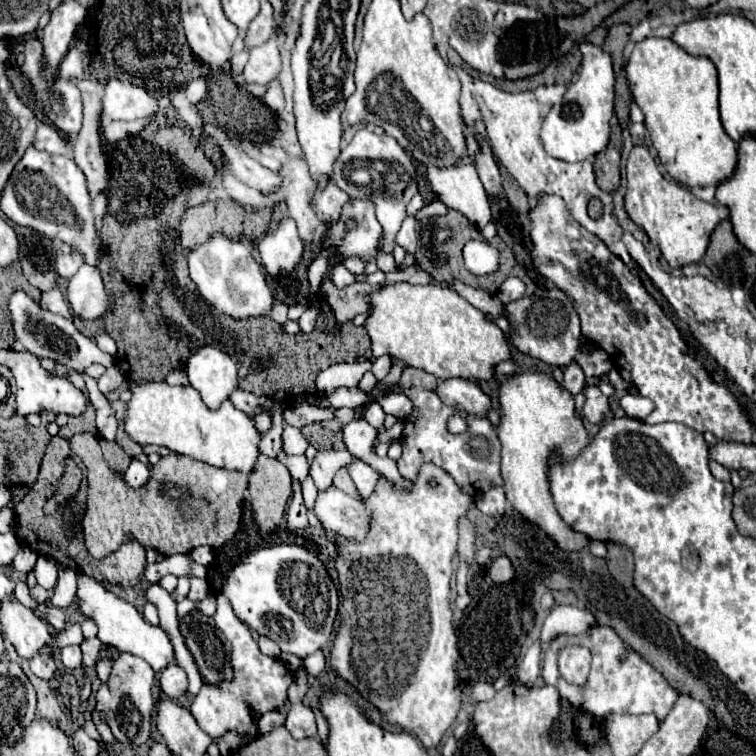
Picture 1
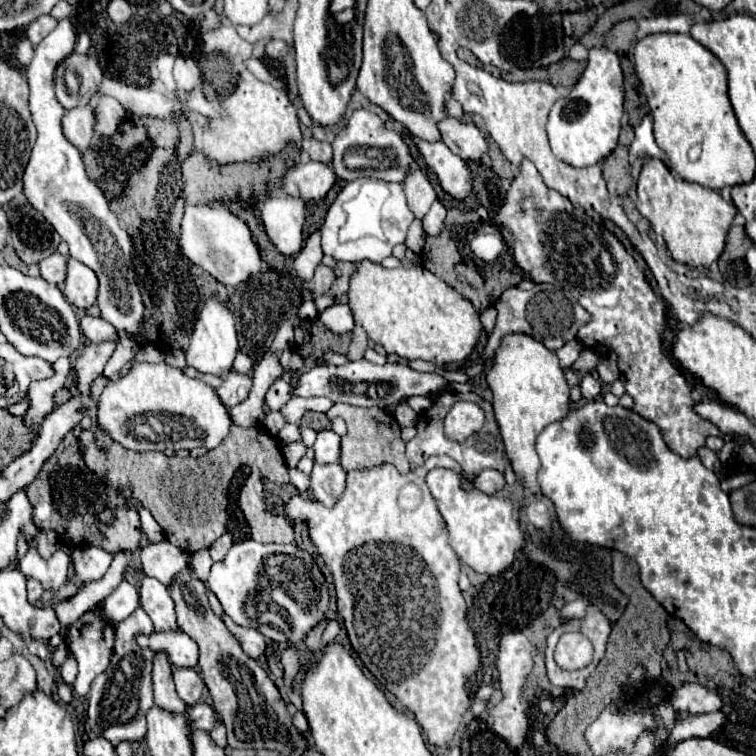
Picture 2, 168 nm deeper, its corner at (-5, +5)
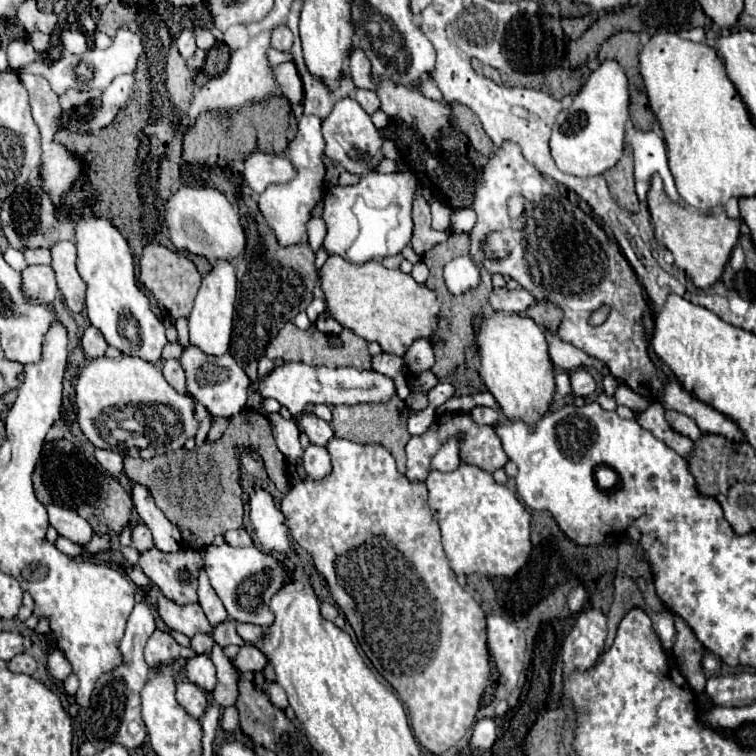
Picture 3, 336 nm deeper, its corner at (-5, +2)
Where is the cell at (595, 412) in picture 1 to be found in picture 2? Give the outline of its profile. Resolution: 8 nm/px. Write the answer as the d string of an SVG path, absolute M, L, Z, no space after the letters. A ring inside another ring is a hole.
M587 373L587 375L581 379L581 391L583 391L583 397L585 397L587 401L597 399L597 395L601 393L601 383L599 383L599 379L595 379L593 375Z

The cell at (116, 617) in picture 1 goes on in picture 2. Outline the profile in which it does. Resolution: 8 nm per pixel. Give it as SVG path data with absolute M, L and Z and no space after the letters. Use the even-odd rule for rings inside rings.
M153 631L149 635L137 633L137 643L153 653L165 653L175 667L197 665L197 643L183 631Z

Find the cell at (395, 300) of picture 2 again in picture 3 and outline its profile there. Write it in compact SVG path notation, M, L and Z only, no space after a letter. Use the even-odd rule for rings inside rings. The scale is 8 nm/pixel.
M329 256L317 274L325 294L325 310L367 342L379 342L387 354L405 356L405 350L417 338L429 338L437 330L439 306L435 292L417 284L411 274L389 270L381 262L351 264L341 256Z

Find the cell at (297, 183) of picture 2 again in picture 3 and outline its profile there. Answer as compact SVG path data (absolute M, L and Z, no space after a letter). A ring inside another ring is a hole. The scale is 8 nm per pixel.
M255 150L255 152L249 152L247 158L243 160L241 174L247 186L255 194L261 194L269 184L289 182L295 176L295 168L285 156Z

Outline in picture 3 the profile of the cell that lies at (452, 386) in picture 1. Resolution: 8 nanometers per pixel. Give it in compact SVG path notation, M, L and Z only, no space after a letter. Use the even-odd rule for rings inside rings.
M285 362L275 366L269 374L257 376L249 384L251 392L259 392L263 398L275 398L281 406L287 406L291 414L297 414L305 404L359 404L359 402L387 402L395 394L395 384L391 378L379 372L359 372L355 368L327 368L309 366L303 362Z

